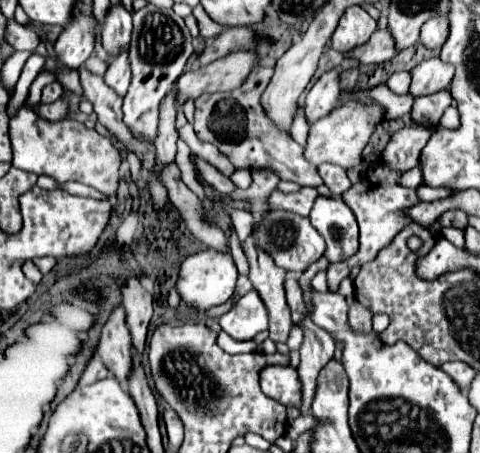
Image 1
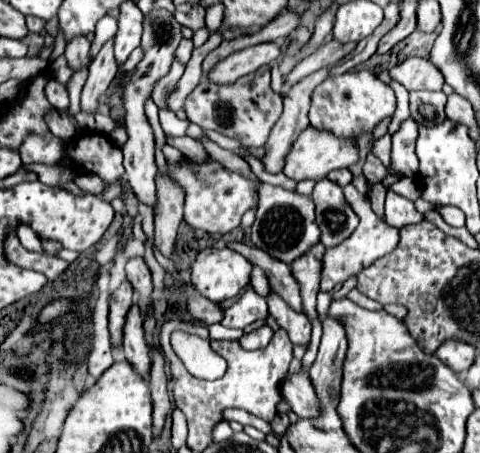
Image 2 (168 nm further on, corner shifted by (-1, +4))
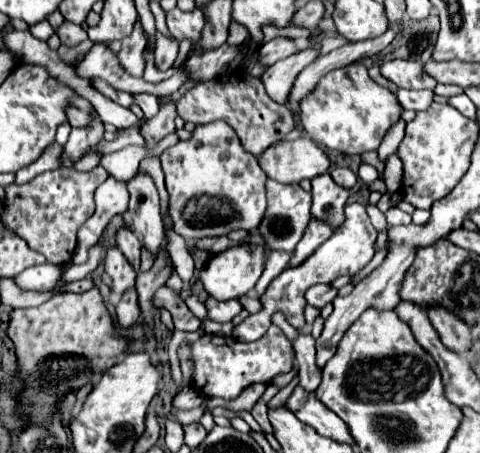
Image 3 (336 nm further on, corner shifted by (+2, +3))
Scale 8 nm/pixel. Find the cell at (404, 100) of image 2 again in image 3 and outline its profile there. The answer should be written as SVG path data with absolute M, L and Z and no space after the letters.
M400 118L400 120L392 126L392 130L388 130L388 134L384 136L384 140L382 140L380 148L378 148L378 156L380 156L382 162L386 160L386 156L390 156L390 154L394 154L394 152L398 150L400 140L404 138L404 128L406 128L406 122Z

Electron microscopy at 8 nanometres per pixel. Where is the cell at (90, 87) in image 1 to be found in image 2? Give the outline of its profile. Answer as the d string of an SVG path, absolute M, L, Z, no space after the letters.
M85 37L79 39L71 39L67 41L67 49L65 49L65 57L69 61L69 67L75 71L83 65L89 63L89 41Z

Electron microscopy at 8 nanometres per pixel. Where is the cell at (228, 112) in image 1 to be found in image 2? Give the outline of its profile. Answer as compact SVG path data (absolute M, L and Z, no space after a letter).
M269 67L243 75L243 79L229 85L217 85L209 83L209 79L201 79L201 83L185 99L185 113L191 123L197 123L201 129L215 129L227 137L239 139L247 147L261 147L266 143L267 135L277 123L281 111L283 99L271 89Z

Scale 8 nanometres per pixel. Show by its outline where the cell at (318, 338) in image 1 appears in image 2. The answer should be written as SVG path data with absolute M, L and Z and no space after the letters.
M319 241L315 247L311 247L311 251L307 251L307 255L303 255L303 259L295 259L295 263L291 263L291 273L293 273L295 281L301 285L303 307L305 307L305 313L309 319L317 317L315 299L319 293L323 253L325 253L325 247Z

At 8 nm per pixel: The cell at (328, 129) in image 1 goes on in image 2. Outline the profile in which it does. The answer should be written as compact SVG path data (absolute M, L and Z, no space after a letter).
M307 127L299 135L299 139L293 143L291 151L287 153L283 173L295 181L323 179L323 177L327 177L329 171L335 171L341 167L351 167L353 163L357 163L357 159L359 159L359 153L357 153L357 147L351 139L341 139L341 137L335 137L327 131L317 131L313 127Z

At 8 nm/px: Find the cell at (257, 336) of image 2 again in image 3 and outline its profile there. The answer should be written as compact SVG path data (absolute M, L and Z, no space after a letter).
M352 202L346 206L346 222L342 224L342 228L338 228L330 236L330 240L326 240L304 264L296 268L286 268L278 278L270 282L268 290L260 296L260 302L264 306L262 312L248 316L240 326L234 326L234 338L240 342L254 342L262 338L266 330L270 328L270 316L278 310L284 312L288 324L292 324L294 328L302 328L304 326L302 310L306 306L306 298L304 298L306 290L314 284L332 284L340 276L358 274L372 260L374 252L376 252L376 230L370 224L370 218L364 206L360 202Z

